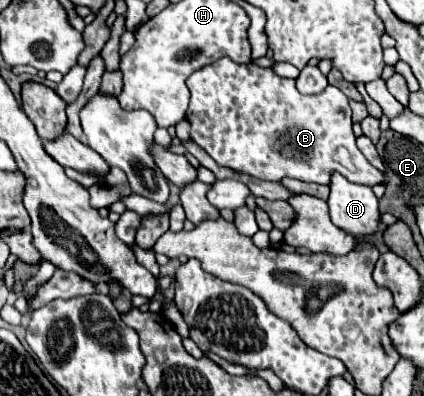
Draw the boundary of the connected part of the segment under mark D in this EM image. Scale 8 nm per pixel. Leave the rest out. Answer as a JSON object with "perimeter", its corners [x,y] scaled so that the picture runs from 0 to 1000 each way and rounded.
{"perimeter":[[[788,434],[778,449],[774,530],[783,561],[844,606],[868,601],[877,586],[887,586],[896,535],[892,500],[873,470],[835,465],[807,439]]]}

